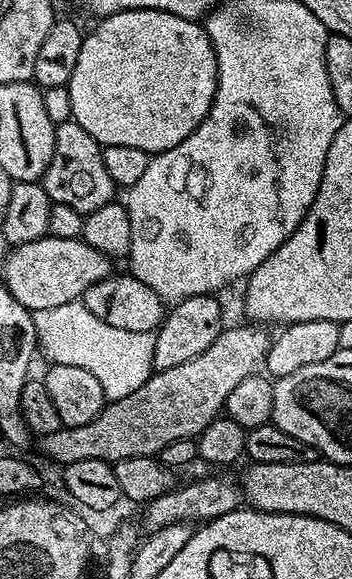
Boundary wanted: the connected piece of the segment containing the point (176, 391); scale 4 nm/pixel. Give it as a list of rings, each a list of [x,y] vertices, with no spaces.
[[[243,323],[244,325],[236,325],[233,327],[225,327],[218,335],[218,339],[214,339],[214,343],[210,343],[210,347],[206,347],[206,351],[202,351],[202,355],[194,355],[194,359],[186,359],[186,363],[178,363],[178,367],[170,367],[153,372],[150,379],[146,379],[146,383],[142,383],[142,387],[138,387],[138,391],[134,391],[134,395],[126,395],[126,399],[118,399],[117,401],[109,401],[105,404],[104,409],[97,417],[90,419],[90,423],[82,423],[82,427],[61,427],[53,433],[43,434],[39,438],[40,449],[52,461],[57,461],[60,467],[69,465],[70,463],[80,463],[86,459],[98,459],[115,463],[122,459],[134,459],[135,457],[156,457],[162,451],[162,447],[166,447],[166,443],[174,443],[174,439],[197,438],[202,430],[208,426],[211,421],[223,410],[226,399],[230,395],[230,391],[234,391],[234,387],[238,387],[238,383],[242,383],[242,379],[246,379],[251,373],[257,372],[264,364],[264,356],[268,354],[268,349],[272,346],[272,337],[267,333],[265,326],[260,323]]]

